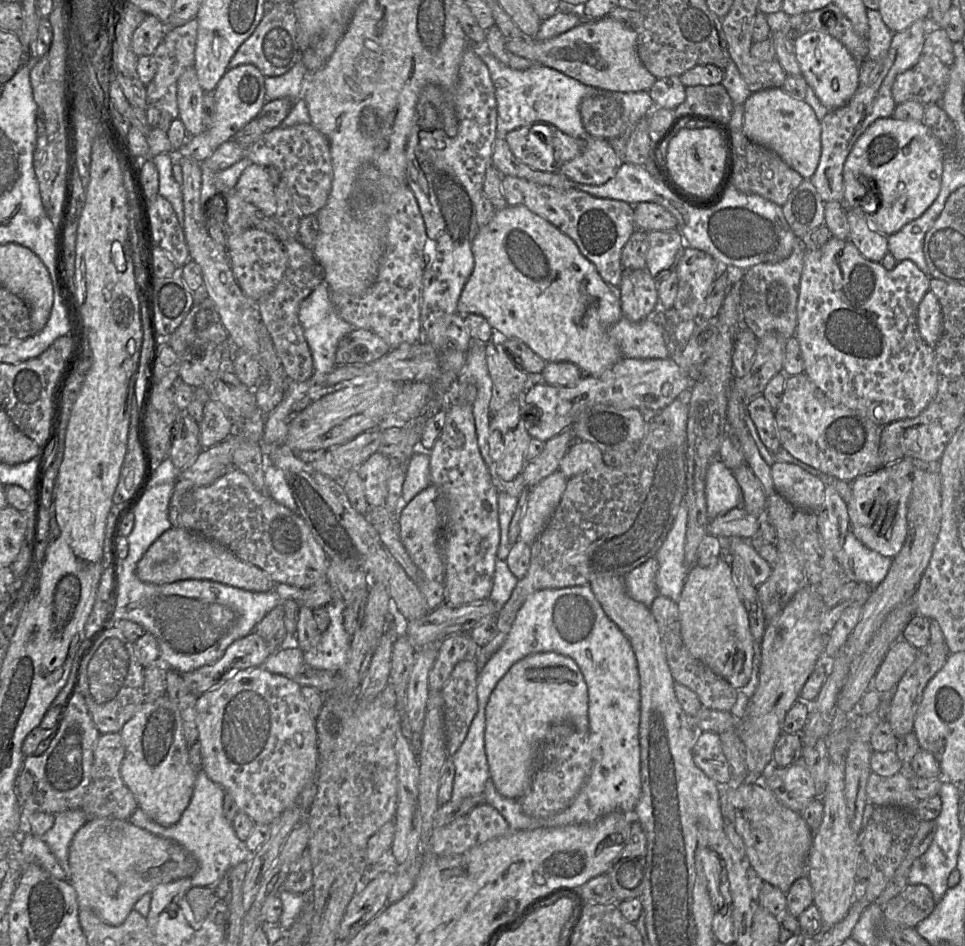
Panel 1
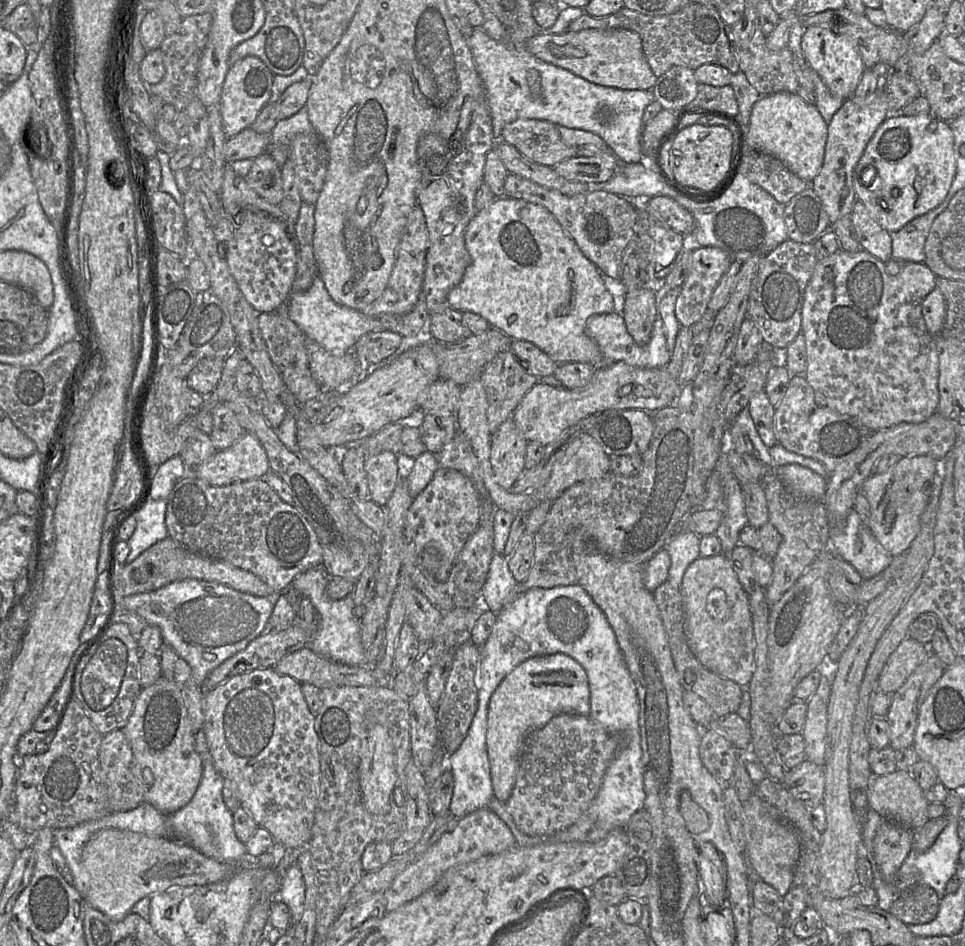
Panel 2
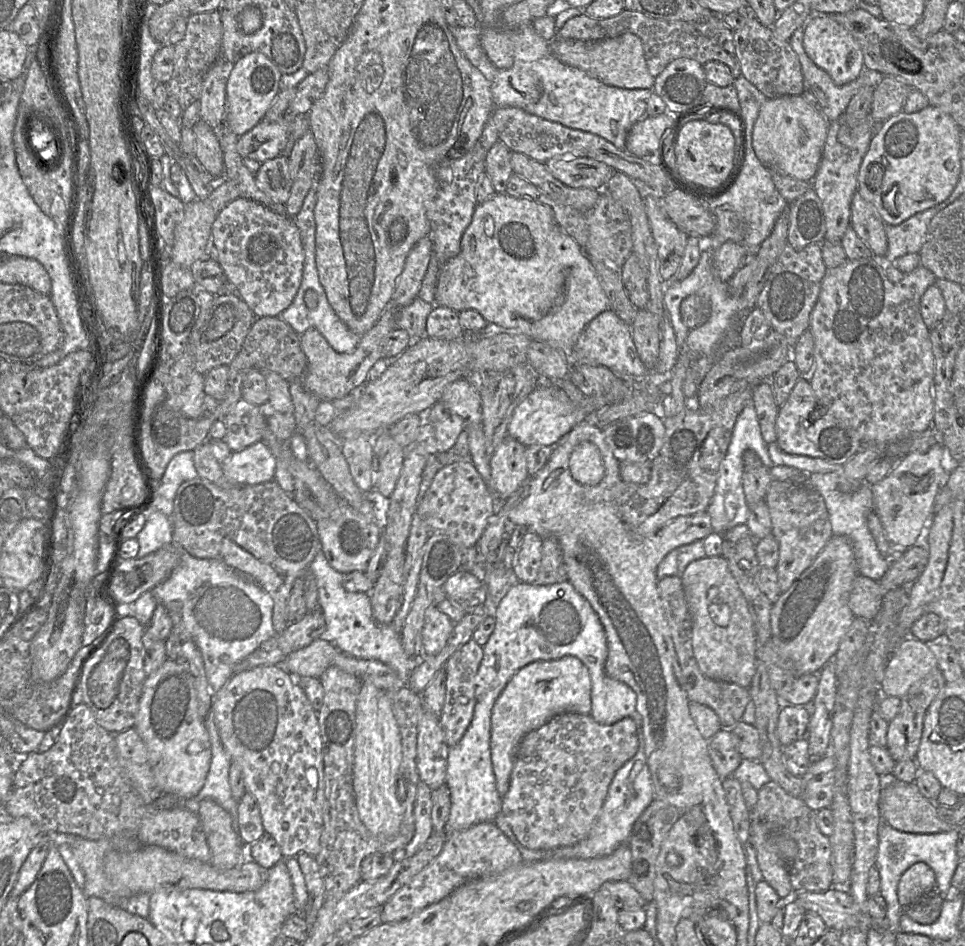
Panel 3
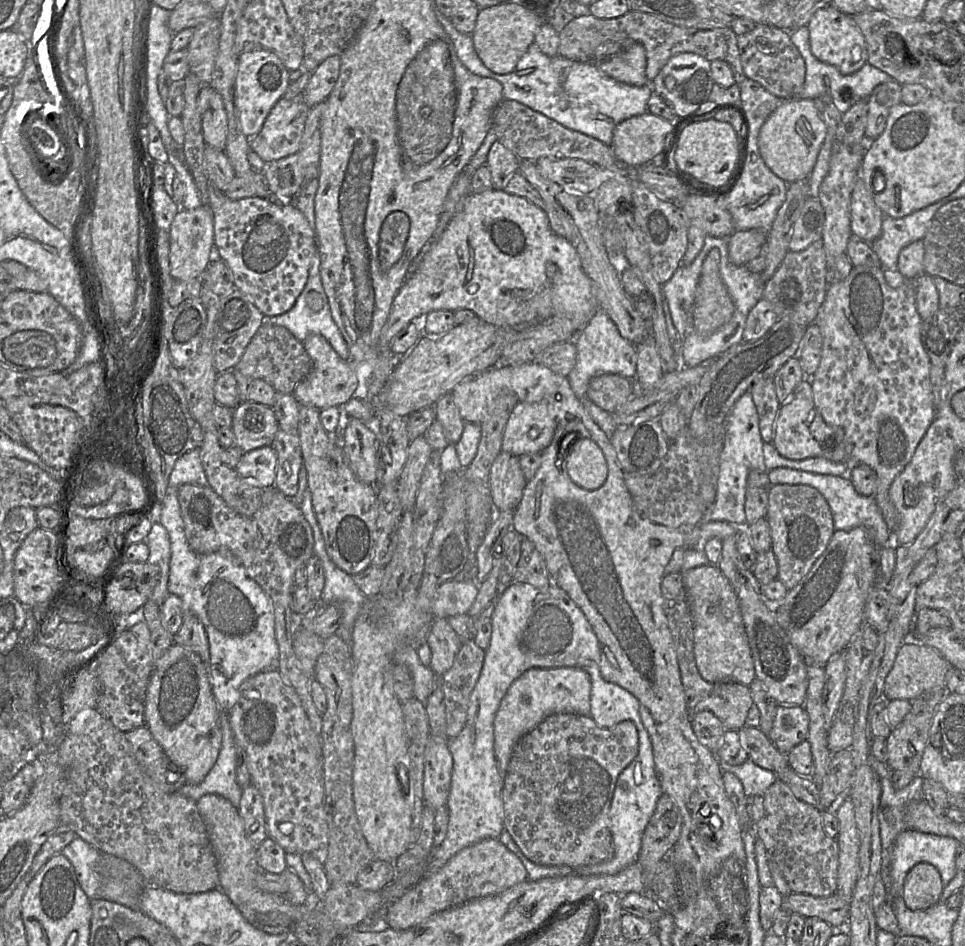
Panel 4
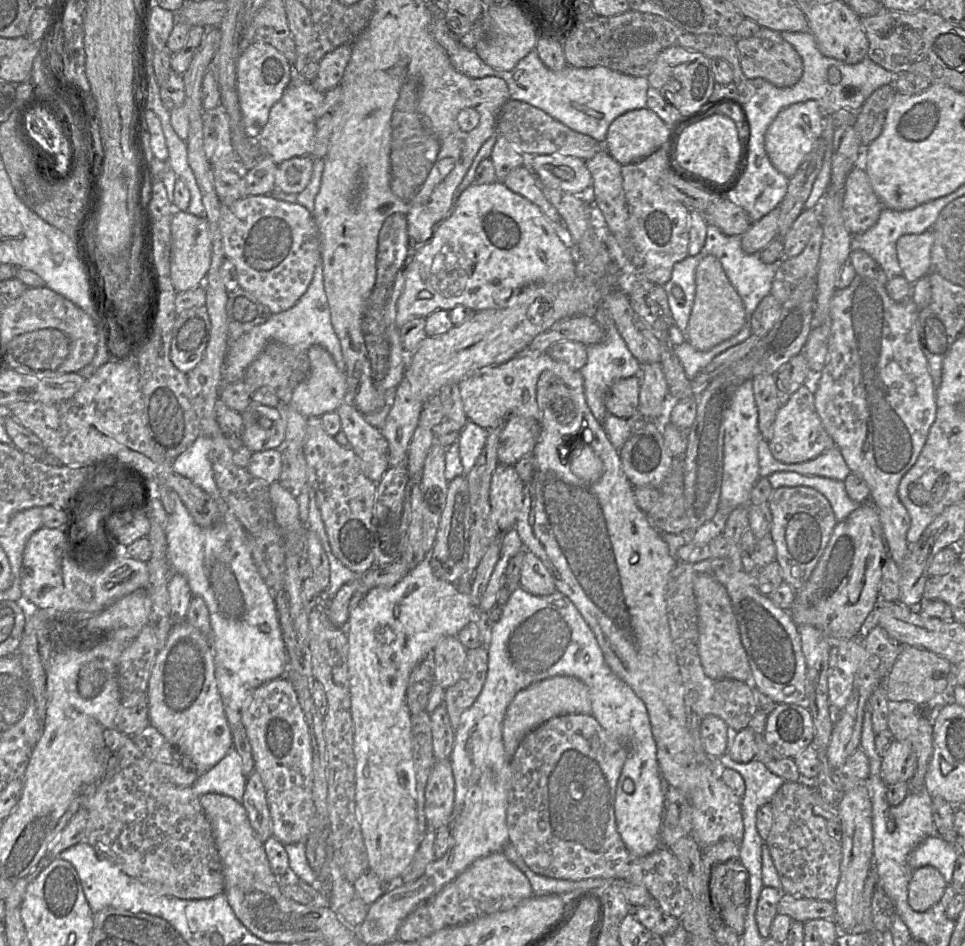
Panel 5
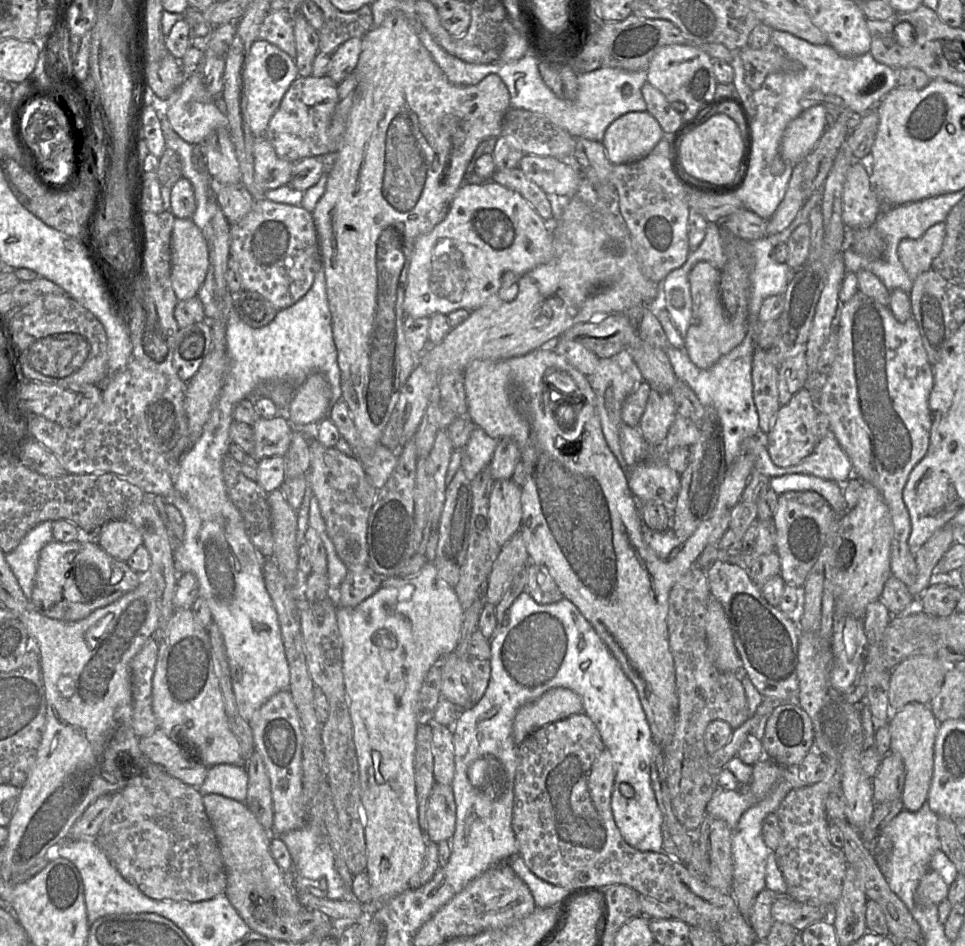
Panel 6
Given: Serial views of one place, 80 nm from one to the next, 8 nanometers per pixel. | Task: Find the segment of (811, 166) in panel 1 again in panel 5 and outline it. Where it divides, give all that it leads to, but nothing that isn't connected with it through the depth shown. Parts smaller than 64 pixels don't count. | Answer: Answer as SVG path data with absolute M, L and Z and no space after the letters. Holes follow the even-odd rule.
M816 101L799 102L782 109L768 127L764 138L765 150L772 165L787 178L791 178L811 152L823 130L824 117Z

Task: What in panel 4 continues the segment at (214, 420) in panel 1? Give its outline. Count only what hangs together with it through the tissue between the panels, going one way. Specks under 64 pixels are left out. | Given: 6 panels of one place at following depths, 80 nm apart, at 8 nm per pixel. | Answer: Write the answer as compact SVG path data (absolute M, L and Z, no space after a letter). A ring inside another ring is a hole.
M241 401L233 409L231 429L235 435L236 446L243 452L248 452L263 446L272 446L280 427L272 408Z

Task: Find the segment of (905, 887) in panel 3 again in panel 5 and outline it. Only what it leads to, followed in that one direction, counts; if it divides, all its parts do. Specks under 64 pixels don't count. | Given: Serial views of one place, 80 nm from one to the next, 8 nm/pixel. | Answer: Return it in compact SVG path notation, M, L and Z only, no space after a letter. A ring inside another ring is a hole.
M922 866L913 871L908 885L908 902L916 912L925 912L940 903L948 886L942 874L933 866Z

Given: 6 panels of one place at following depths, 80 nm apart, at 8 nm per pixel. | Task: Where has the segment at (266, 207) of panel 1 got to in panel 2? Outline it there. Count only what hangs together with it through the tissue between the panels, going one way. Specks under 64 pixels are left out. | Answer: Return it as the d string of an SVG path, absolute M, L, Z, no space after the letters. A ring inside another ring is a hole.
M263 153L253 160L253 166L244 179L261 198L279 206L283 198L280 167L268 153Z

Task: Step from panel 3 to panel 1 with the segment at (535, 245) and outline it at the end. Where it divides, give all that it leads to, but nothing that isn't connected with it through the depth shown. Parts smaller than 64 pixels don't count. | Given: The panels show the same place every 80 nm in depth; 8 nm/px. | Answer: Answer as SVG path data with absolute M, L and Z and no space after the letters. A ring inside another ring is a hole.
M523 205L509 206L496 210L491 221L479 228L471 245L474 267L467 279L457 304L457 313L467 315L470 313L483 316L499 338L517 338L528 345L536 354L546 362L571 362L578 366L584 375L598 376L612 367L622 358L621 352L609 336L609 328L622 317L621 304L616 289L608 285L598 273L596 267L584 257L576 243L553 224L531 212Z

